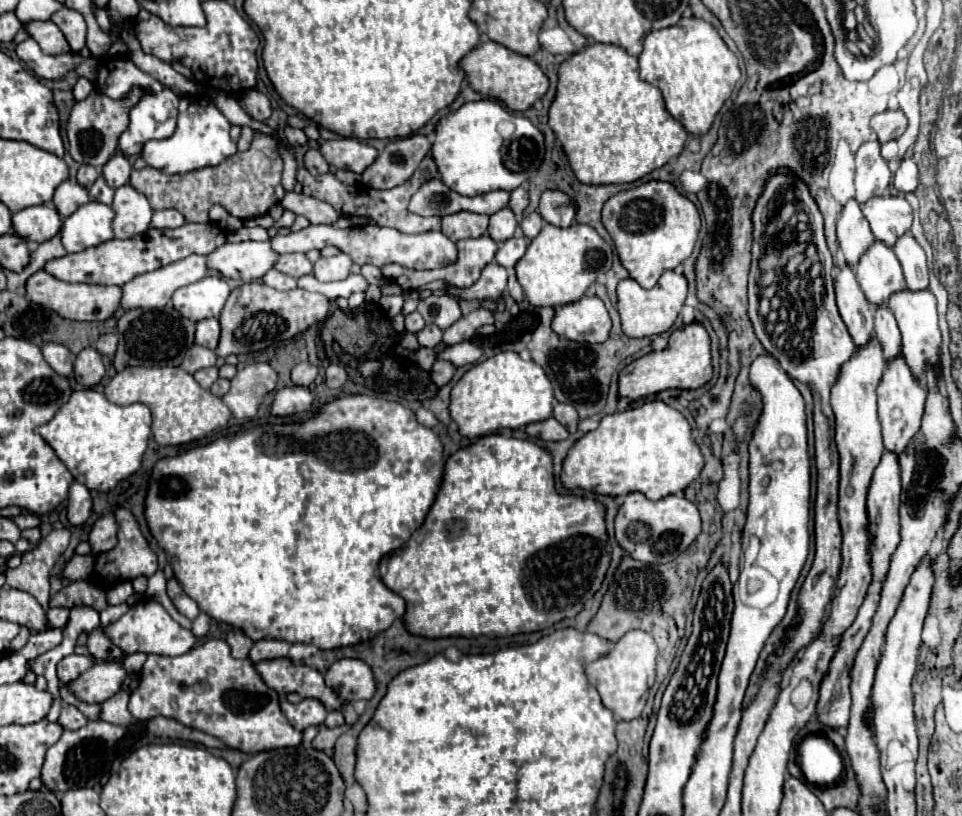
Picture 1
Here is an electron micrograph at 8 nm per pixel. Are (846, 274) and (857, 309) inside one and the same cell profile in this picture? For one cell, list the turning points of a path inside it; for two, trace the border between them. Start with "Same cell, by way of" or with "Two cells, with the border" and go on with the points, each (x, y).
Same cell, by way of (847, 292)

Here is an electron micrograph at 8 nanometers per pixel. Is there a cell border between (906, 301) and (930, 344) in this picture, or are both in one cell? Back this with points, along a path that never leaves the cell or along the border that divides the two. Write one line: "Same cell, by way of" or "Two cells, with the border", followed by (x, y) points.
Same cell, by way of (922, 322)

